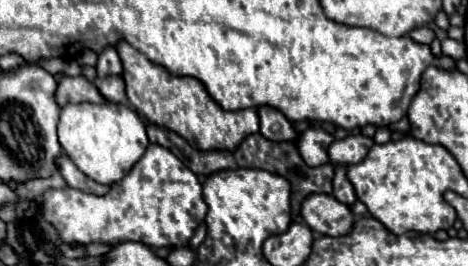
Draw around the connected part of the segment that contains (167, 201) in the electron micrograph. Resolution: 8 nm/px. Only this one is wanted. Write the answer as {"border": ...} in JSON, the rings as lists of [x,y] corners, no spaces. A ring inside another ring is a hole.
{"border":[[[149,144],[143,158],[139,158],[121,182],[111,186],[109,194],[85,194],[69,186],[65,190],[47,190],[43,194],[43,214],[57,228],[65,244],[135,240],[159,248],[189,246],[189,238],[207,214],[207,204],[203,202],[197,176],[167,148]]]}

